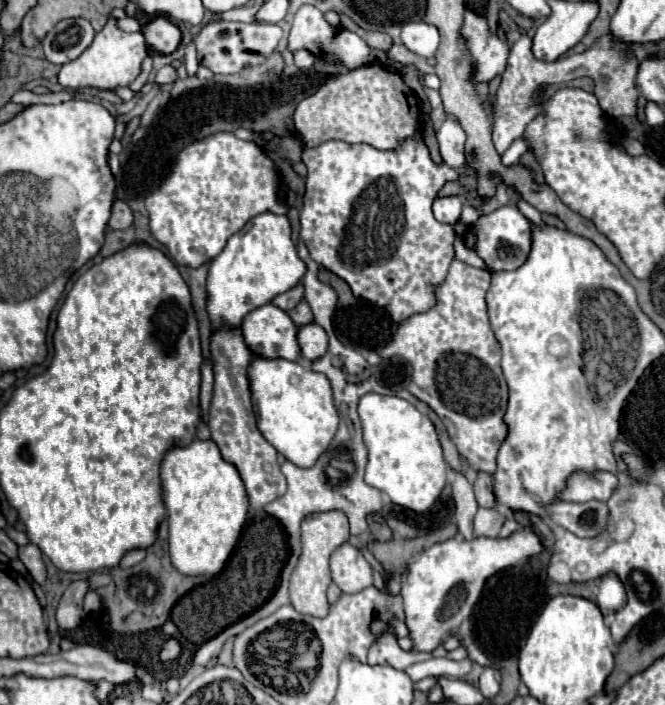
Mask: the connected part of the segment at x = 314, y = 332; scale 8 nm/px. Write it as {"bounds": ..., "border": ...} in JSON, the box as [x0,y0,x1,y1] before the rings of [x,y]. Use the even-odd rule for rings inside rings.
{"bounds":[298,324,328,362],"border":[[[306,324],[298,330],[298,342],[302,350],[302,358],[306,362],[314,362],[316,358],[322,358],[328,350],[328,334],[318,324]]]}

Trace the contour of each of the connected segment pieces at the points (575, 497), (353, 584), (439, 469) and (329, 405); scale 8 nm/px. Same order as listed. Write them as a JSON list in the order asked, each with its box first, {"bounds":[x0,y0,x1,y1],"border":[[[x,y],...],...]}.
[{"bounds":[558,472,618,502],"border":[[[610,472],[574,474],[570,476],[566,490],[558,498],[566,502],[588,502],[588,500],[608,502],[616,486],[618,486],[618,478],[616,474]]]},{"bounds":[330,544,374,594],"border":[[[342,544],[330,558],[330,570],[334,584],[344,594],[356,594],[374,584],[372,566],[352,544]]]},{"bounds":[358,394,448,512],"border":[[[366,394],[360,398],[358,414],[364,428],[364,444],[368,448],[366,482],[390,496],[402,508],[428,512],[446,484],[448,466],[442,456],[434,424],[414,404],[398,396]]]},{"bounds":[248,356,338,468],"border":[[[254,356],[248,368],[252,402],[258,406],[258,430],[292,464],[300,468],[314,466],[332,444],[338,430],[338,412],[334,408],[332,388],[324,374],[310,370],[302,362],[284,358],[266,360]]]}]

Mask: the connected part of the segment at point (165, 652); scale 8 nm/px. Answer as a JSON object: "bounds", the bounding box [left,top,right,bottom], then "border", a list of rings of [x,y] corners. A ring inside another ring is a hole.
{"bounds":[160,640,180,660],"border":[[[168,640],[164,646],[162,646],[162,652],[160,652],[160,658],[162,660],[172,660],[176,658],[180,652],[180,644],[176,640]]]}

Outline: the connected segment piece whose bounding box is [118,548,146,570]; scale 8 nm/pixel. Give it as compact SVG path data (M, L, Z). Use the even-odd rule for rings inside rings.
M134 548L134 550L130 550L130 552L126 552L126 554L122 556L118 568L120 568L120 570L122 570L122 568L130 568L130 566L142 562L144 556L146 556L146 550L144 550L144 548Z

